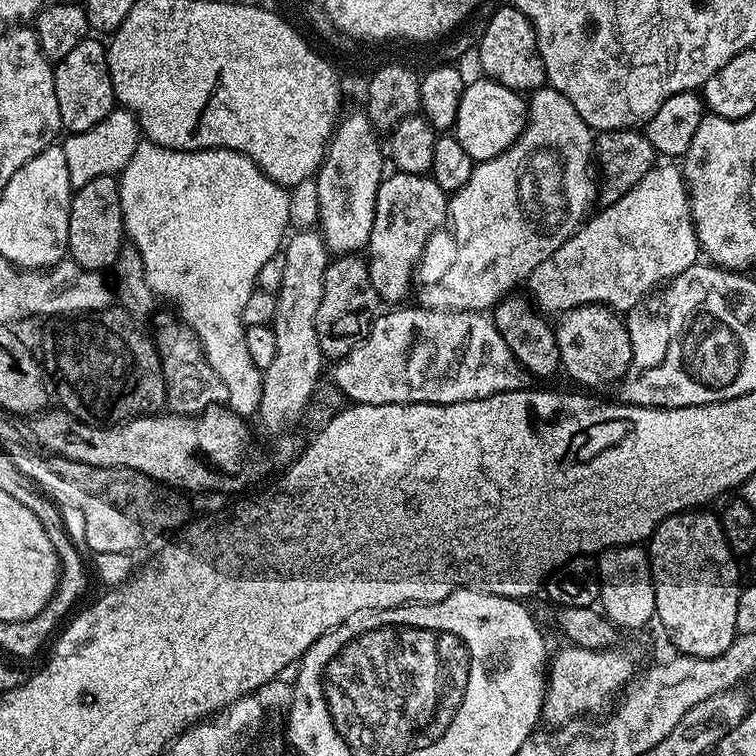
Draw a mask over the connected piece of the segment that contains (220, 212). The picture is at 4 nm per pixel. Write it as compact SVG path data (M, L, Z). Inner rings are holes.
M151 142L139 144L134 150L134 158L130 158L118 179L124 230L131 247L136 248L142 258L146 282L150 282L157 297L164 299L165 296L173 304L175 315L199 338L208 365L226 386L227 407L239 416L251 417L251 412L253 415L260 407L262 372L254 366L246 350L242 309L250 294L257 291L258 270L277 256L285 243L289 231L288 215L292 212L289 189L277 184L241 152L231 152L229 148L182 152Z

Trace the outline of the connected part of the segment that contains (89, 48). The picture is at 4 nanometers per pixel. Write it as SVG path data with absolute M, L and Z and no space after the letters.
M86 38L82 42L78 42L78 46L74 46L74 50L70 50L70 54L63 56L54 68L56 73L54 90L58 94L60 123L69 133L90 130L90 126L98 126L98 122L102 122L102 118L106 118L106 114L114 111L114 105L117 103L114 86L110 78L108 49L103 43L100 45L98 41L92 39L96 38Z

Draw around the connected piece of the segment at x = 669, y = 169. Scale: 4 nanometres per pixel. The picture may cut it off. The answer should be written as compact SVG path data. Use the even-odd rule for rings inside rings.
M657 163L646 174L646 178L638 182L638 186L618 198L618 202L601 207L596 217L593 215L581 224L580 229L566 243L558 246L550 258L543 260L534 269L526 281L526 288L532 291L531 299L541 313L563 314L583 304L603 304L617 313L627 314L649 294L697 263L701 251L692 221L688 186L684 183L683 171L672 164L675 163Z

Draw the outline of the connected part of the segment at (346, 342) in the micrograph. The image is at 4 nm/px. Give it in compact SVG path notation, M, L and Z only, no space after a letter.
M342 254L329 263L324 275L322 300L315 314L316 336L325 359L342 358L365 339L374 319L372 310L379 304L377 290L370 280L368 262L363 255Z

